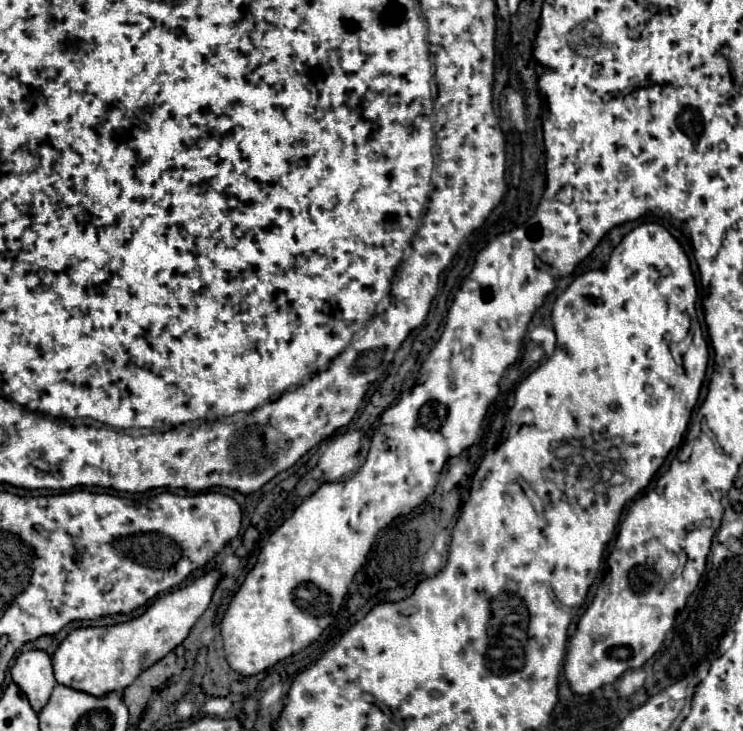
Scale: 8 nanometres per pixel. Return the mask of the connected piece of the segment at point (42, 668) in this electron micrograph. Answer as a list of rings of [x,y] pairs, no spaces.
[[[27,650],[19,654],[15,666],[11,668],[11,676],[35,712],[47,704],[57,684],[51,668],[51,658],[43,650]]]

